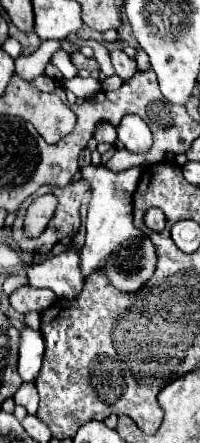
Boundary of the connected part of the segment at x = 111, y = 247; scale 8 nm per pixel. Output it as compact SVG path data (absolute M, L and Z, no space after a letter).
M85 166L81 170L81 176L93 184L93 192L87 213L87 236L85 244L79 252L79 268L83 278L87 278L93 272L105 274L109 278L109 284L113 284L121 292L135 292L137 288L145 286L149 278L127 278L127 262L133 266L137 264L137 228L133 226L133 210L129 206L129 198L137 188L141 168L131 168L125 172L111 172L103 166Z

